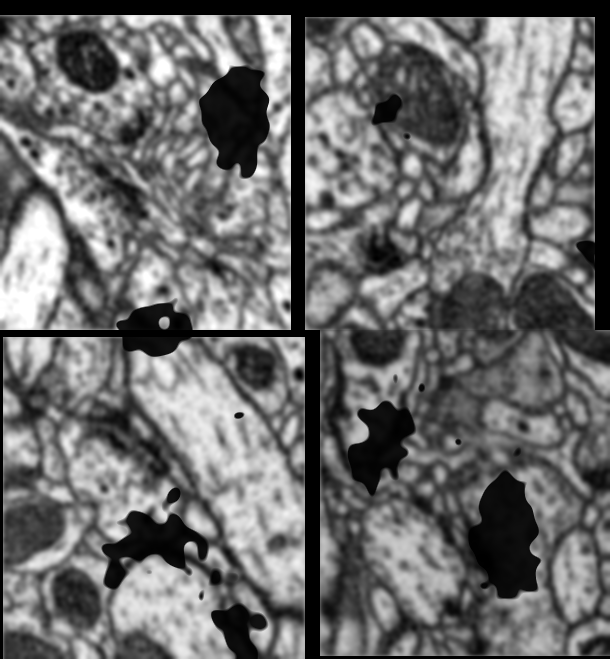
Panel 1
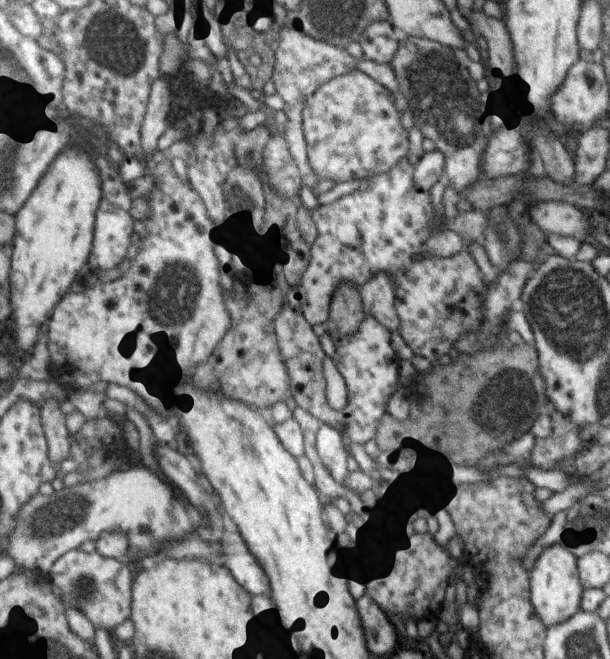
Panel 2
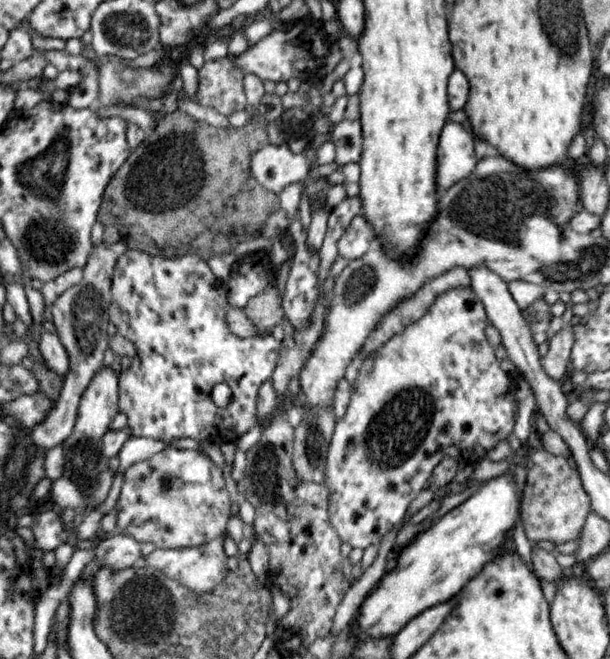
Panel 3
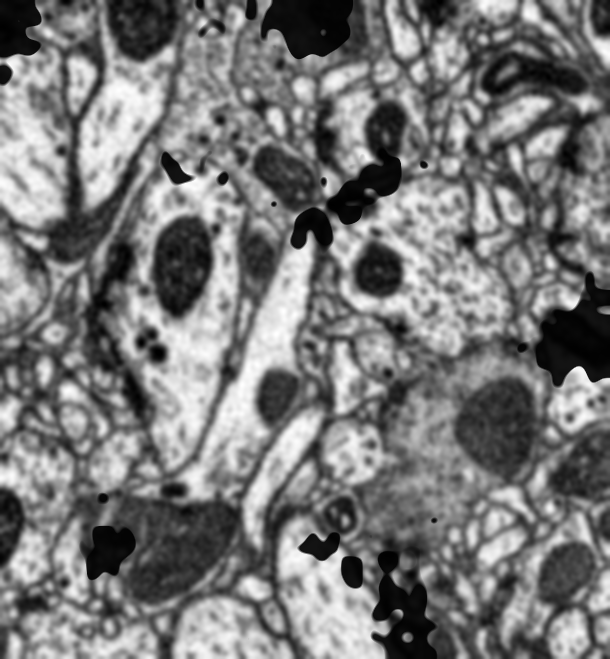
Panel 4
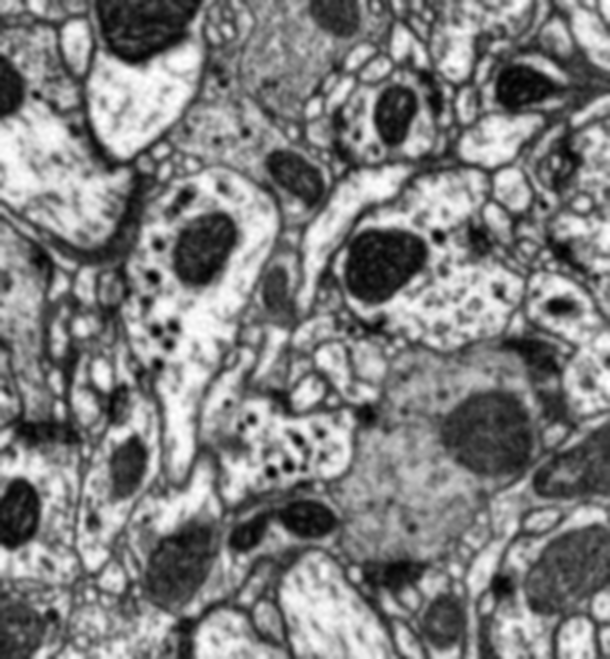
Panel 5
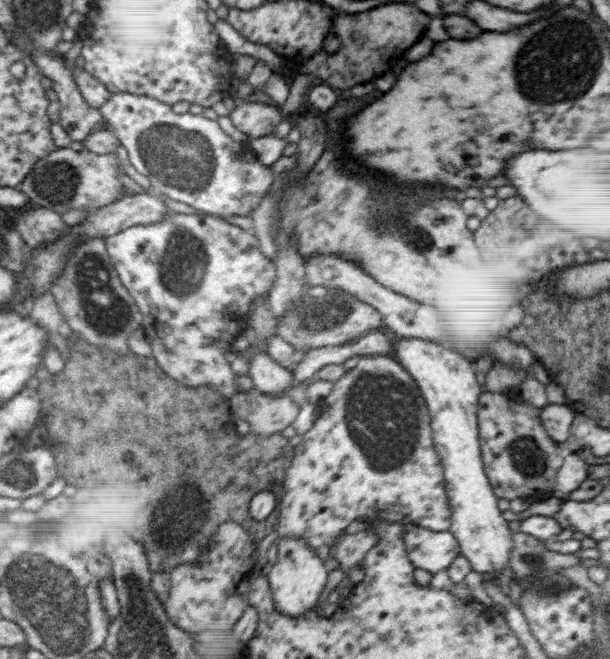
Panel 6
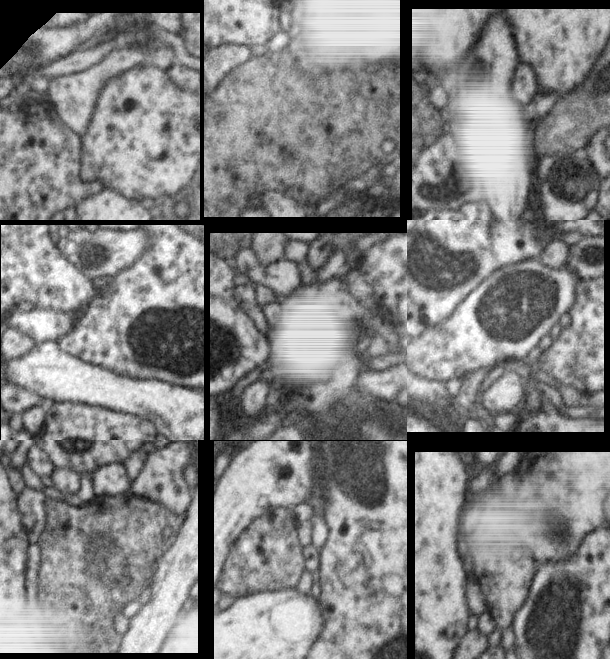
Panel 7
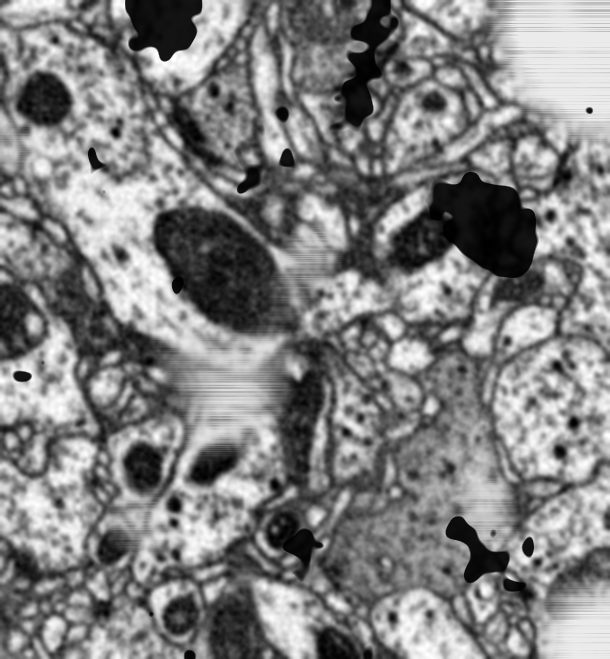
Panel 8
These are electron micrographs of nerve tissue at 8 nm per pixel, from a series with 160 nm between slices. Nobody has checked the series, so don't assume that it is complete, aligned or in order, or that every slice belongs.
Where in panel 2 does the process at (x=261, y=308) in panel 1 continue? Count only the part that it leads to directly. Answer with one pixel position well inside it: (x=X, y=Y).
(x=302, y=351)

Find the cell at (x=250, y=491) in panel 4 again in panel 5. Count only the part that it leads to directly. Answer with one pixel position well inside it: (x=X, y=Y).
(x=306, y=395)

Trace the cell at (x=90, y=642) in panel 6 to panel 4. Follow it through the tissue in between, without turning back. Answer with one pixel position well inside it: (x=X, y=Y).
(x=559, y=573)

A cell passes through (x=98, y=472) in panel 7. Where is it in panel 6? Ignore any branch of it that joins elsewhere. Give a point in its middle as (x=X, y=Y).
(x=556, y=419)

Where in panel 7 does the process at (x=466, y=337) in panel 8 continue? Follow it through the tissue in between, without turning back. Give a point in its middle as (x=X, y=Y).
(x=104, y=251)

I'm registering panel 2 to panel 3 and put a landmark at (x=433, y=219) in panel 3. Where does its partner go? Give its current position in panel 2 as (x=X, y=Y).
(x=231, y=485)

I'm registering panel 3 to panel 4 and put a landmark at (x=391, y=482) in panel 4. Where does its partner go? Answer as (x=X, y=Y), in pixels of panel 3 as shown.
(x=296, y=155)

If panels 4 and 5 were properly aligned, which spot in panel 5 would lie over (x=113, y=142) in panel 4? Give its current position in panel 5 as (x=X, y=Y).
(x=108, y=134)

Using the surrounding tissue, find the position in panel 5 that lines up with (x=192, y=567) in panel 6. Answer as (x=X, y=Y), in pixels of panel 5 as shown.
(x=536, y=419)

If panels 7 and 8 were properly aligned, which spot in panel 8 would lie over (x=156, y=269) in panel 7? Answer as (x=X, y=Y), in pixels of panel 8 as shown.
(x=464, y=296)

